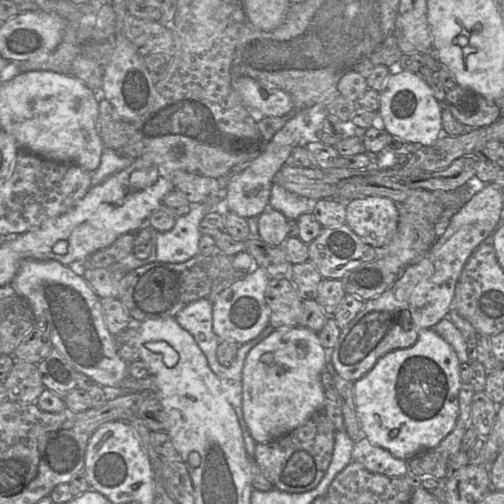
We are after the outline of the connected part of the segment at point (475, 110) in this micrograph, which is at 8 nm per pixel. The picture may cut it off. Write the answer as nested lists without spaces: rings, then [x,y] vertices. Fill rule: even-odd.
[[[460,85],[446,90],[445,100],[441,103],[448,107],[458,121],[470,128],[487,127],[495,123],[502,116],[496,102],[489,101],[474,90]]]

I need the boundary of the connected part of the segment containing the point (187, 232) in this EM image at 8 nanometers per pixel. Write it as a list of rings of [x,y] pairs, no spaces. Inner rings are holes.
[[[215,199],[192,204],[190,211],[176,218],[174,227],[166,232],[157,232],[156,258],[167,263],[183,263],[198,255],[200,222],[212,209],[218,209]]]

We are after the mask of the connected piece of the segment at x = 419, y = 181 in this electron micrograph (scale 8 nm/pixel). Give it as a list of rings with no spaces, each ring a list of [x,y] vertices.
[[[466,155],[443,170],[419,174],[416,177],[401,177],[398,183],[410,189],[452,191],[476,179],[476,171],[477,160],[472,155]]]

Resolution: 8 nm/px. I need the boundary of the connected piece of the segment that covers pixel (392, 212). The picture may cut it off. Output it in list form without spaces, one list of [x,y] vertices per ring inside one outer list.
[[[367,196],[344,204],[346,224],[366,244],[381,249],[390,243],[399,222],[399,209],[393,200]]]

